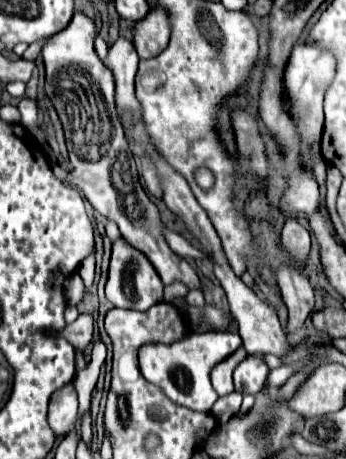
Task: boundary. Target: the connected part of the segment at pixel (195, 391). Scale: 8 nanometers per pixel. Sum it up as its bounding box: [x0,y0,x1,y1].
[139,332,241,412]

